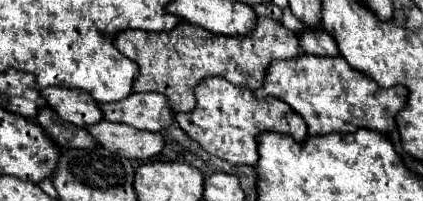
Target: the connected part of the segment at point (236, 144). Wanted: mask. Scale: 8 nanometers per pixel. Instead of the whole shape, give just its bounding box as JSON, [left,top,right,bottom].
[175,76,307,166]

